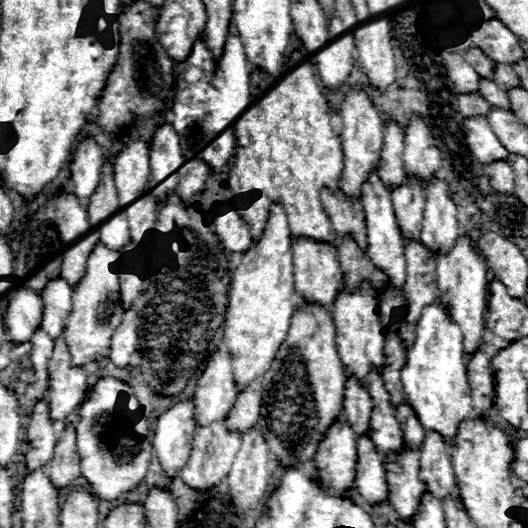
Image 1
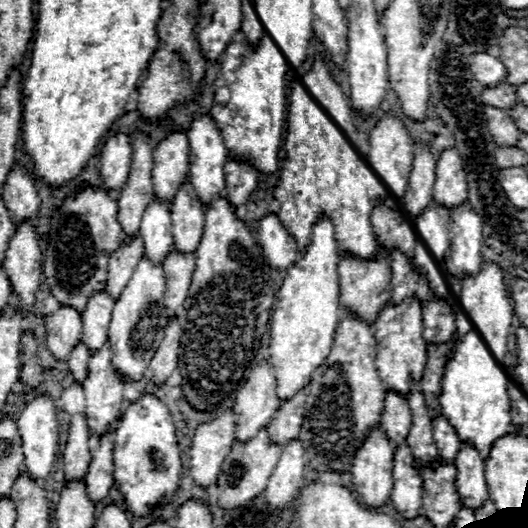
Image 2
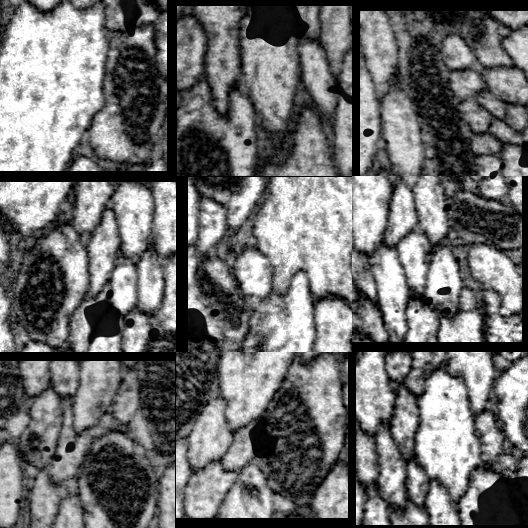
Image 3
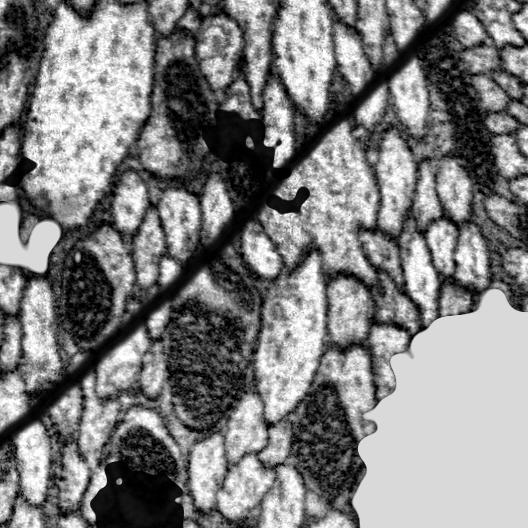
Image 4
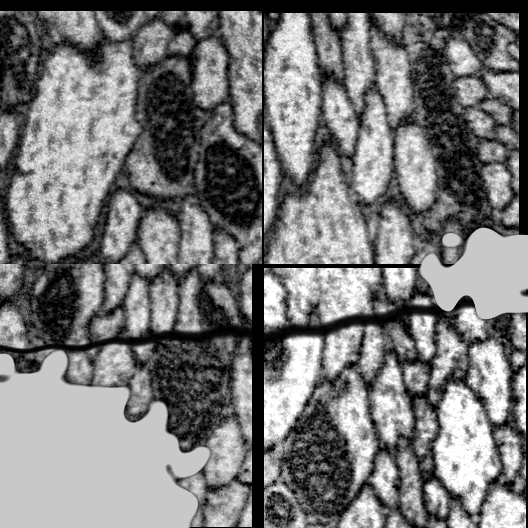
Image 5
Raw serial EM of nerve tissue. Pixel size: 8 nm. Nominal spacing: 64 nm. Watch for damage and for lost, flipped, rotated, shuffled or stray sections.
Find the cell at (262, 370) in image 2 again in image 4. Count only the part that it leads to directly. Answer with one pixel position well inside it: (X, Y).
(246, 433)

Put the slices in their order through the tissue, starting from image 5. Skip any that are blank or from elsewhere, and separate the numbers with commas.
5, 3, 4, 1, 2

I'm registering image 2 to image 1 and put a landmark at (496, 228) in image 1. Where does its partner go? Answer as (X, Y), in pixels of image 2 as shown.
(522, 268)

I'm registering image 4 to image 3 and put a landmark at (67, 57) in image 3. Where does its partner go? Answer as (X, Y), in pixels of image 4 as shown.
(112, 75)

